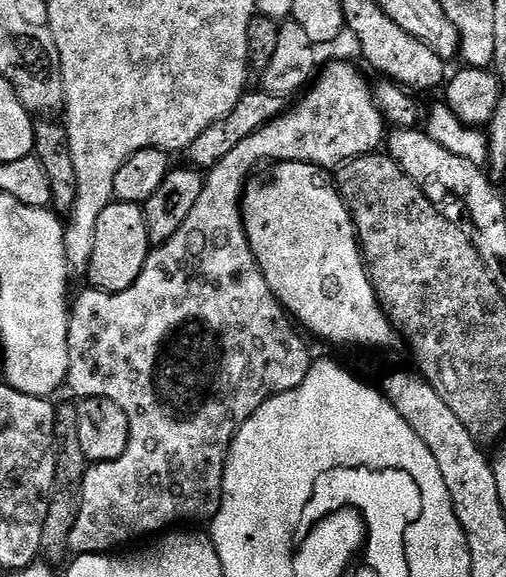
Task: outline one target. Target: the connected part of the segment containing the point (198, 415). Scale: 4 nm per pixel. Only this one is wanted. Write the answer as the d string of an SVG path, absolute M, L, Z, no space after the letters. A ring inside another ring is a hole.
M332 62L325 70L323 67L319 71L318 77L311 83L310 89L300 100L301 102L293 110L291 107L287 112L267 122L262 128L258 128L258 132L246 136L246 140L242 140L242 144L237 144L226 157L218 160L214 169L207 171L202 196L198 196L198 204L194 204L190 216L186 216L186 224L182 224L182 228L178 228L178 232L174 232L174 236L170 236L170 240L166 240L164 246L153 249L142 268L142 276L138 276L138 280L133 286L126 288L126 292L118 292L117 294L107 294L101 290L84 288L80 299L77 302L75 299L71 303L68 315L70 364L68 365L67 389L72 389L77 394L77 399L80 400L85 398L114 400L114 404L118 404L118 408L122 408L122 412L126 412L126 416L130 420L130 440L126 452L122 452L122 456L118 456L118 460L113 462L98 462L89 465L88 475L84 477L82 508L78 512L74 532L70 532L70 540L68 541L68 550L73 555L112 552L120 548L116 546L122 545L123 542L132 542L135 538L146 537L147 534L156 536L177 524L196 524L192 522L204 521L207 523L215 518L224 495L224 466L228 463L228 449L232 447L240 425L250 416L254 416L254 412L258 412L258 408L262 408L262 404L266 404L266 400L270 400L276 394L290 392L294 388L298 388L298 384L302 384L302 380L306 380L306 372L312 367L314 358L313 355L308 355L308 346L304 343L305 335L294 325L293 319L281 306L280 300L270 288L270 284L266 284L266 276L262 276L262 268L256 263L256 257L250 248L244 227L242 209L244 188L253 177L252 169L259 162L272 162L271 164L313 162L316 166L339 168L352 158L363 154L375 154L386 142L386 129L384 130L386 119L380 110L380 105L376 103L373 83L371 81L368 83L364 79L363 72L352 62Z

